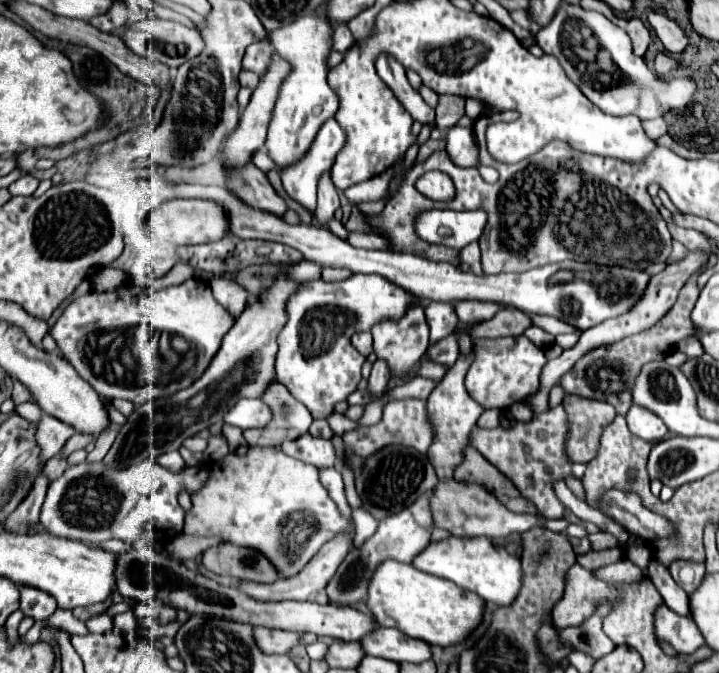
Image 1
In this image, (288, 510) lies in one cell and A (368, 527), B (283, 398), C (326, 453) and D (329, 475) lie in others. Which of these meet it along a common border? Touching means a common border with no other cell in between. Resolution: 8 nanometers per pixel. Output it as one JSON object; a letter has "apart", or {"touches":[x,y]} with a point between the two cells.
{"A":{"touches":[353,526]},"B":{"touches":[263,445]},"C":{"touches":[296,458]},"D":{"touches":[331,498]}}

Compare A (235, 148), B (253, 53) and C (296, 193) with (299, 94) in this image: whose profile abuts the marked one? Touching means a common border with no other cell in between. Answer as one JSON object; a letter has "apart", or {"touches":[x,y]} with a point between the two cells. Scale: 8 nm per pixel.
{"A":{"touches":[278,92]},"B":{"touches":[270,42]},"C":{"touches":[309,147]}}

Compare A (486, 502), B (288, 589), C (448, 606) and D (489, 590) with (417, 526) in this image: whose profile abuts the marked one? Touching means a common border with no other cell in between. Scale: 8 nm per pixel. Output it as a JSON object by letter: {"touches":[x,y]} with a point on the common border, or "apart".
{"A":{"touches":[431,509]},"B":{"touches":[338,568]},"C":{"touches":[377,566]},"D":{"touches":[419,552]}}

